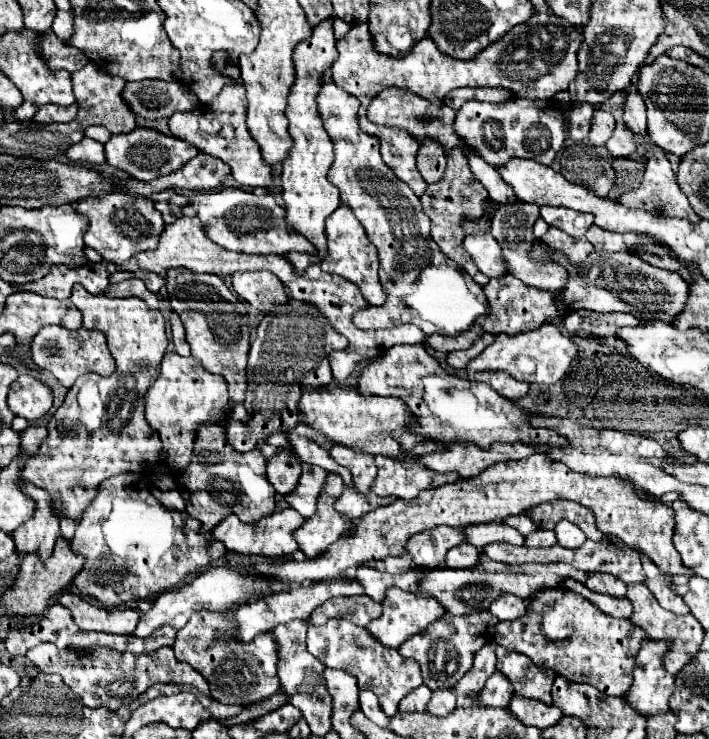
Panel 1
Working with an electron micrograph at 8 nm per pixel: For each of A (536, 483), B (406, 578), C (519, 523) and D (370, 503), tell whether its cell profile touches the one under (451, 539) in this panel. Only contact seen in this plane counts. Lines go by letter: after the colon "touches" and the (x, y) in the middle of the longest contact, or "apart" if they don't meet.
A: touches (427, 530)
B: touches (427, 569)
C: apart
D: apart

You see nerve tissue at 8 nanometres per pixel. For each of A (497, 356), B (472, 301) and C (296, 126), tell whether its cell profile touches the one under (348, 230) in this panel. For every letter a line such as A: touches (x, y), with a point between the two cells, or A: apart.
A: apart
B: touches (374, 246)
C: touches (324, 231)

